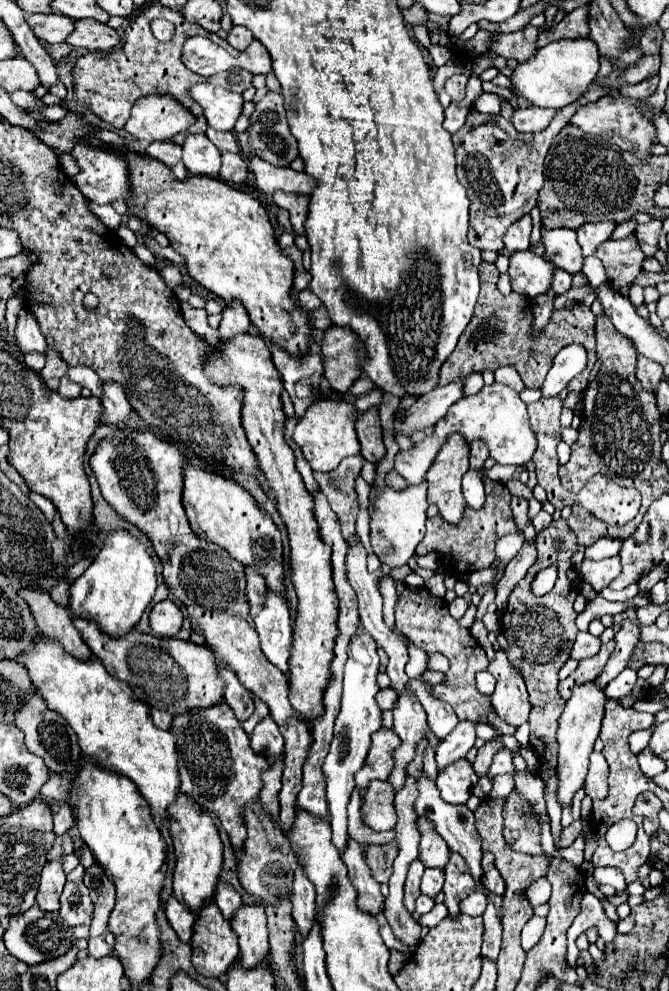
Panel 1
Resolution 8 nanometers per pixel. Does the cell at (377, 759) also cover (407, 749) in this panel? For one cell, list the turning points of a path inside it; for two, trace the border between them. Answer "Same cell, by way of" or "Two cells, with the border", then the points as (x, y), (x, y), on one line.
Two cells, with the border (386, 781), (394, 768), (394, 751), (401, 743), (400, 737), (393, 730)

